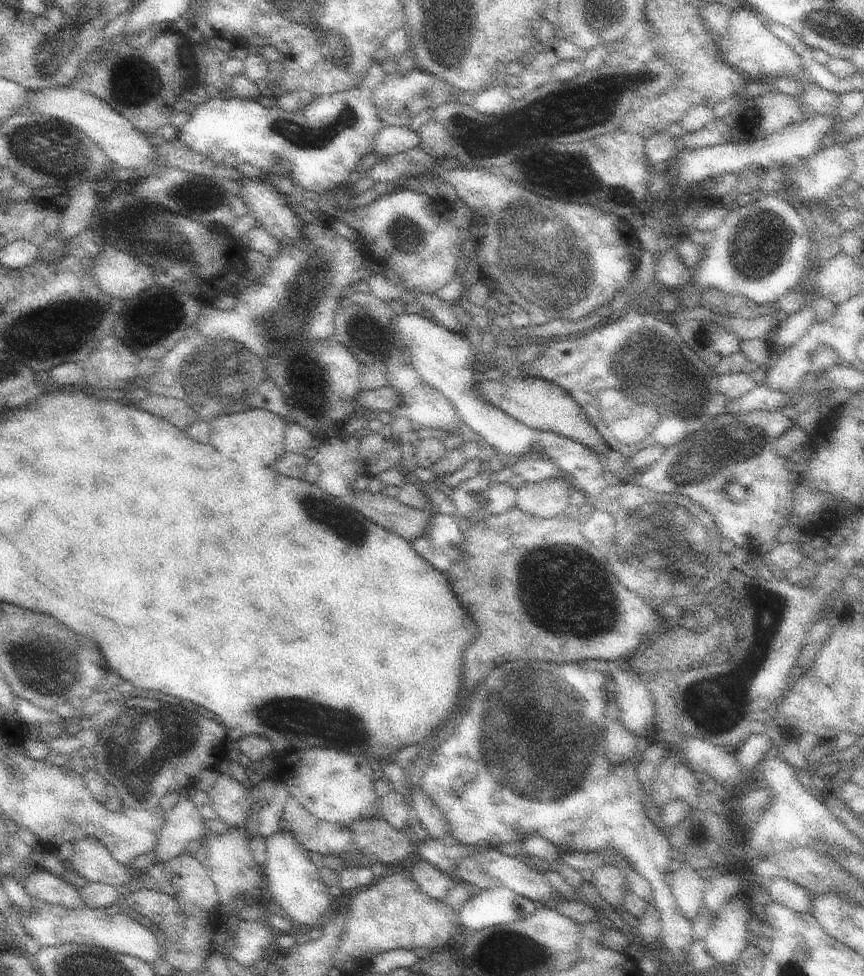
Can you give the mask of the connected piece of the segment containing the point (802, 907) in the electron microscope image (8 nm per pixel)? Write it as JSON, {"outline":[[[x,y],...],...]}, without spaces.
{"outline":[[[775,878],[769,882],[767,886],[767,892],[771,896],[771,902],[779,904],[779,906],[785,906],[793,912],[799,912],[799,914],[809,914],[811,916],[811,908],[813,908],[813,898],[809,896],[807,890],[803,890],[801,886],[793,884],[793,882],[787,882],[783,878]]]}

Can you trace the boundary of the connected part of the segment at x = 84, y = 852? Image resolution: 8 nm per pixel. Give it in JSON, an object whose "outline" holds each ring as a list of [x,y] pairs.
{"outline":[[[85,838],[75,844],[75,852],[67,860],[67,866],[89,882],[99,882],[115,888],[127,886],[133,874],[133,870],[127,870],[113,858],[113,854],[107,850],[105,844],[101,844],[101,840],[93,838]]]}

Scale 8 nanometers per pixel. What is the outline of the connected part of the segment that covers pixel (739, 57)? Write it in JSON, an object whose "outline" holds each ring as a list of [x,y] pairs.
{"outline":[[[737,10],[731,14],[727,32],[721,38],[715,38],[715,44],[719,48],[719,58],[729,64],[739,74],[747,74],[749,78],[759,78],[761,74],[797,74],[801,70],[807,72],[807,66],[801,56],[787,46],[781,38],[773,36],[767,26],[759,20],[759,16],[753,10]]]}

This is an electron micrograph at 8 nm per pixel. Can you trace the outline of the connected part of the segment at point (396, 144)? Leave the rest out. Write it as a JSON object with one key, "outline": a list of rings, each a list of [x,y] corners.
{"outline":[[[385,126],[377,136],[375,136],[375,154],[379,156],[395,156],[409,152],[417,148],[423,140],[419,138],[417,130],[411,128],[397,128],[397,126]]]}

